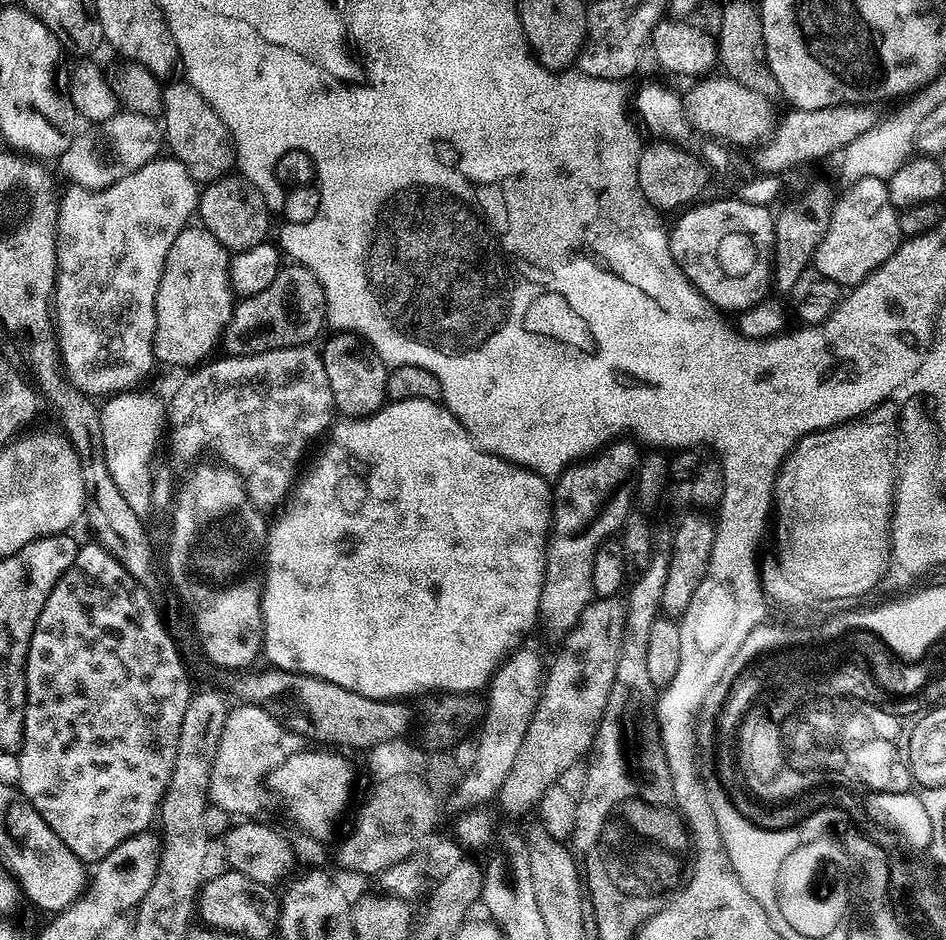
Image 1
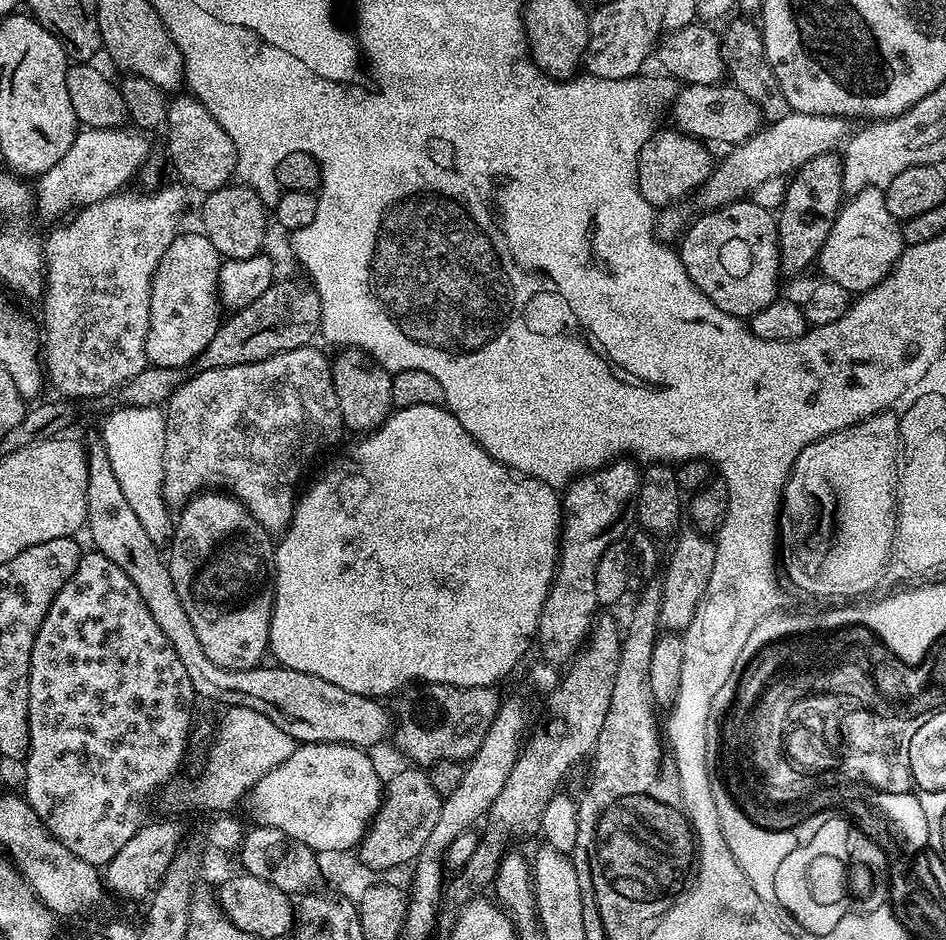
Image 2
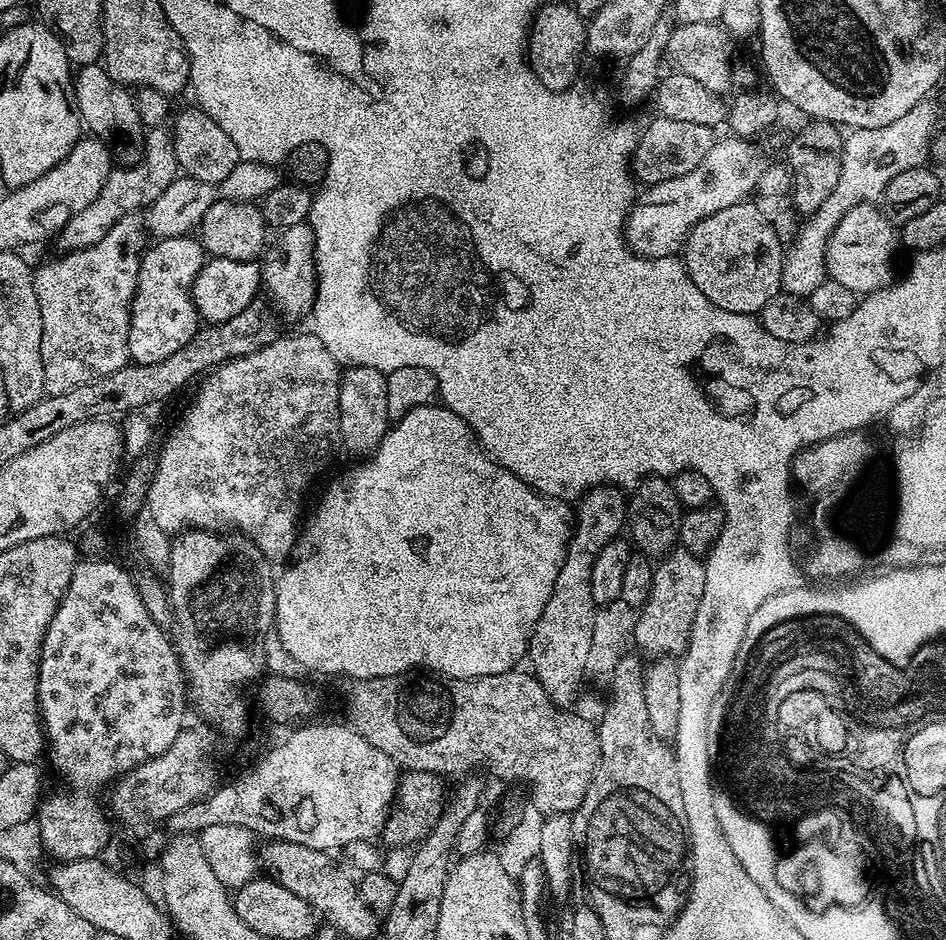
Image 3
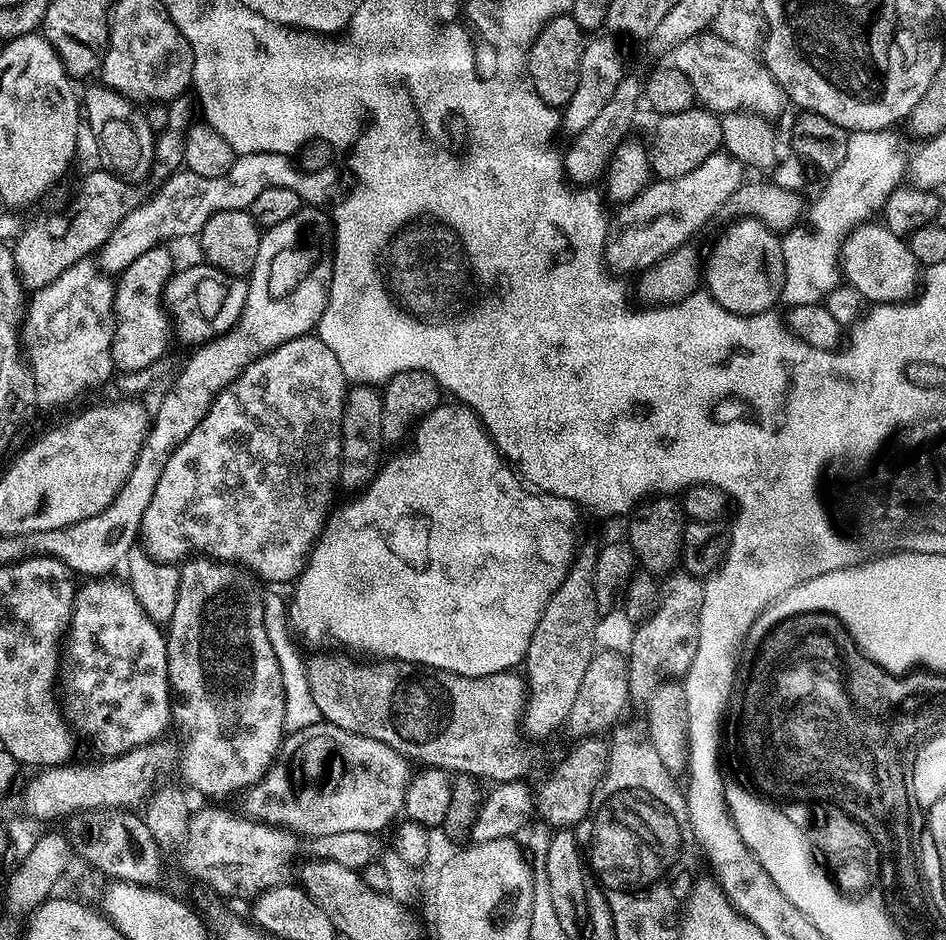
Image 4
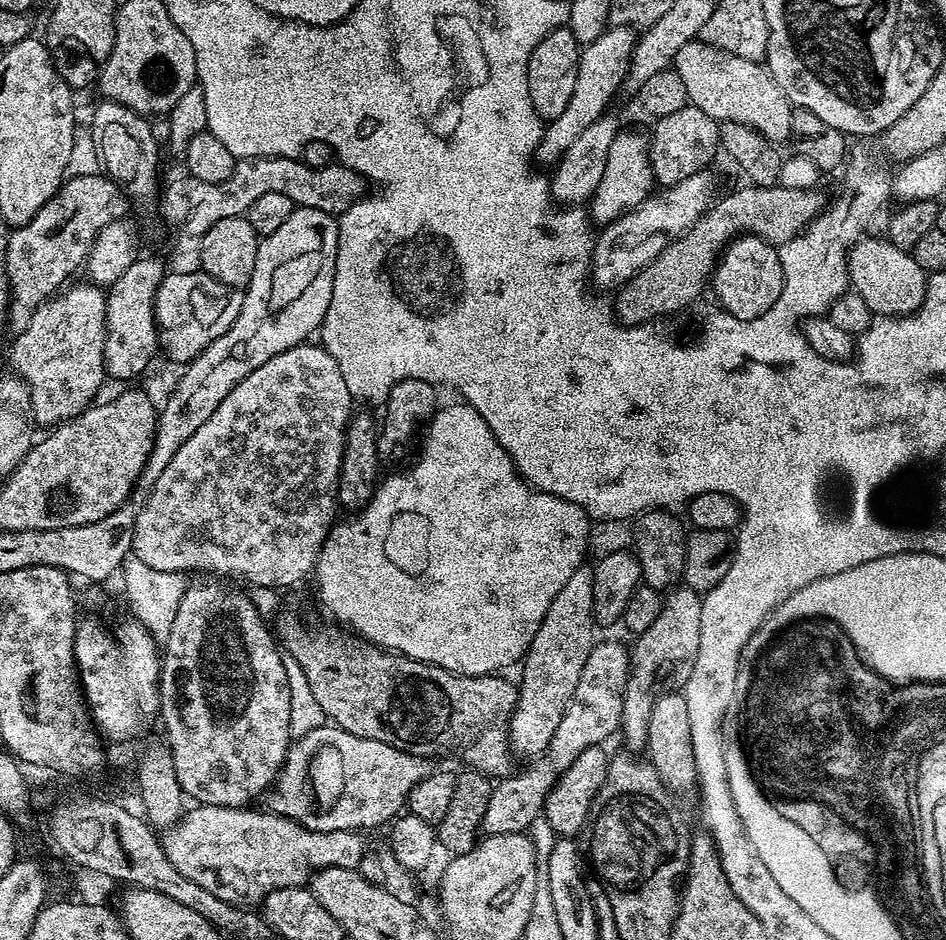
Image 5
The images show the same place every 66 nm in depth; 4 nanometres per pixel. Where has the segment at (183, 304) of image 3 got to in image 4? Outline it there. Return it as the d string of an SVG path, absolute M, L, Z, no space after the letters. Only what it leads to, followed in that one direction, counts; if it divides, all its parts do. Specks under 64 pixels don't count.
M167 247L151 248L146 254L138 254L126 270L119 273L116 285L116 334L112 343L112 362L120 372L142 370L146 366L163 361L164 351L168 348L168 332L170 336L170 317L164 303L164 290L168 280L174 275L172 256Z

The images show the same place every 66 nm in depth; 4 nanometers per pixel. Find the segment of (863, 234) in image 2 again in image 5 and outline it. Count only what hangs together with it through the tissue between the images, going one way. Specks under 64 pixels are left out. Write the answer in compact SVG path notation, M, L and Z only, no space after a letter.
M865 235L849 248L848 279L854 291L866 298L866 306L880 316L906 316L917 312L928 289L928 276L915 255L907 248L894 246L883 235Z

